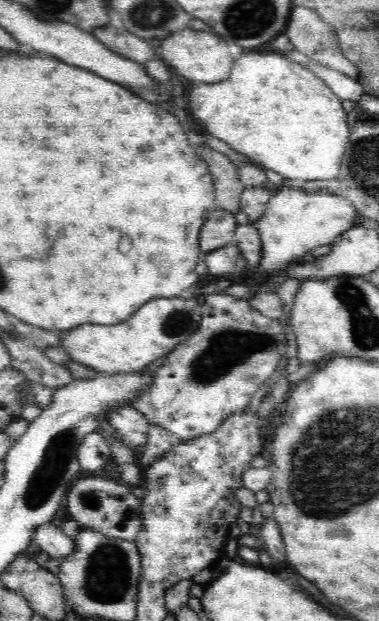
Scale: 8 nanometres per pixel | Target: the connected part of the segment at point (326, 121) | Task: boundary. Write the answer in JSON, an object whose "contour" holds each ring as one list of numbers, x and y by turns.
{"contour":[[250,50,232,65,228,80,197,84,188,94,186,108,192,114,196,127,204,134,220,138,236,152,249,157,250,161,282,175,284,179,316,183,338,177,351,133,346,122,347,112,342,108,342,99,299,62,280,52]]}

